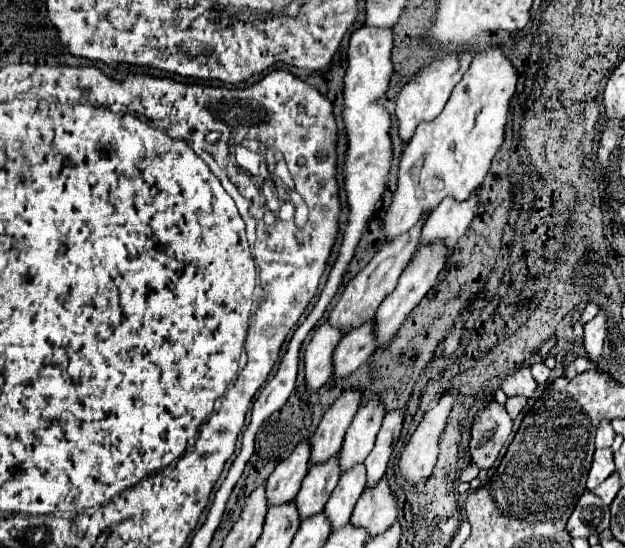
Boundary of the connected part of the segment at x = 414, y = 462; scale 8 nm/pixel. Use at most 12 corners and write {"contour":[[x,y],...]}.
{"contour":[[457,390],[425,412],[399,460],[407,482],[431,476]]}

